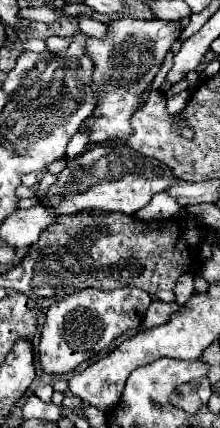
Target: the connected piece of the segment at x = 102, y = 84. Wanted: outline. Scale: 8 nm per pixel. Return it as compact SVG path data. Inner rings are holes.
M118 18L110 22L108 36L104 40L88 38L88 54L96 64L96 76L92 82L96 84L96 118L88 118L88 126L92 130L90 142L102 144L108 140L126 140L130 134L130 116L138 110L140 98L146 86L154 80L156 72L162 66L164 54L178 40L180 28L178 22L164 20L132 20Z

